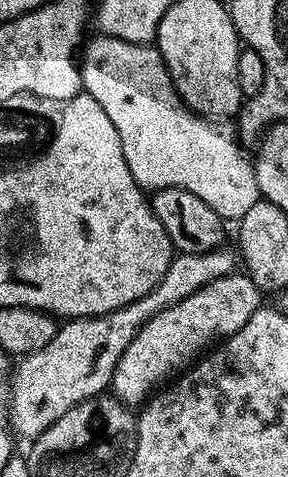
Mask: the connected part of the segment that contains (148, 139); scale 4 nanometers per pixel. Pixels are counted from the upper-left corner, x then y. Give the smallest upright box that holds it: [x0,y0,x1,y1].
[79,34,262,221]

